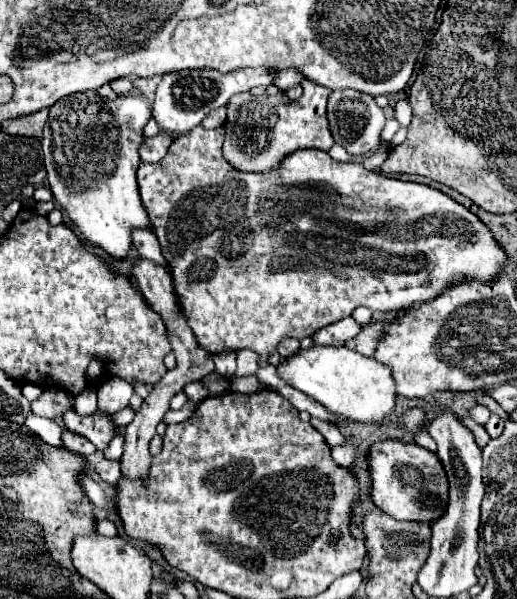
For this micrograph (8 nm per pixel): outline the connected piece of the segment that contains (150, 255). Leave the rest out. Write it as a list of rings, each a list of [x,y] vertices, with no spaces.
[[[134,230],[132,238],[134,238],[134,248],[138,250],[140,256],[166,266],[166,260],[164,260],[164,256],[160,252],[158,238],[156,238],[156,234],[152,230]]]

